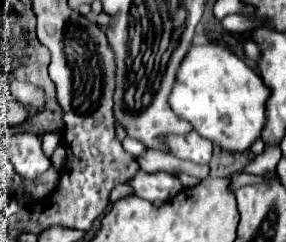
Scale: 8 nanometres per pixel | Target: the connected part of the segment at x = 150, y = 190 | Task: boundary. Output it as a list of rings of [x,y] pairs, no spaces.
[[[138,171],[136,177],[130,181],[130,185],[134,187],[136,197],[142,197],[146,201],[156,201],[156,199],[168,201],[182,189],[182,185],[170,173],[164,173],[164,171],[158,171],[158,173]]]

